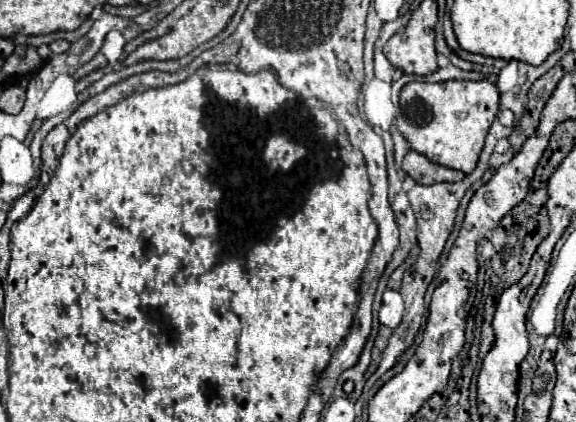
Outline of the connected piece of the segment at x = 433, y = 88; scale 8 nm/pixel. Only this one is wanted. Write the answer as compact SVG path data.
M444 81L444 83L408 83L400 91L400 109L396 117L398 131L406 137L412 151L426 155L432 163L472 173L482 153L484 139L496 119L500 93L490 81Z

